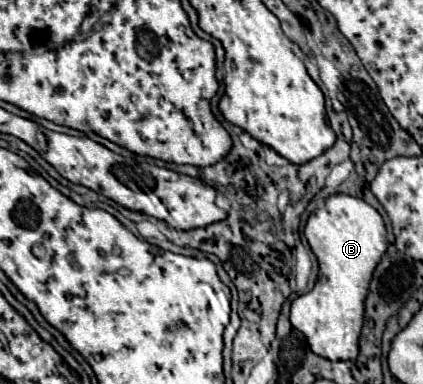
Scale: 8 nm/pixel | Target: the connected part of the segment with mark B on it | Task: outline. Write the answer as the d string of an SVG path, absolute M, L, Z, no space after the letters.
M330 195L324 207L310 215L304 235L318 259L320 273L314 289L292 301L290 323L306 335L316 355L330 361L356 359L368 285L376 265L388 249L382 215L358 197Z

